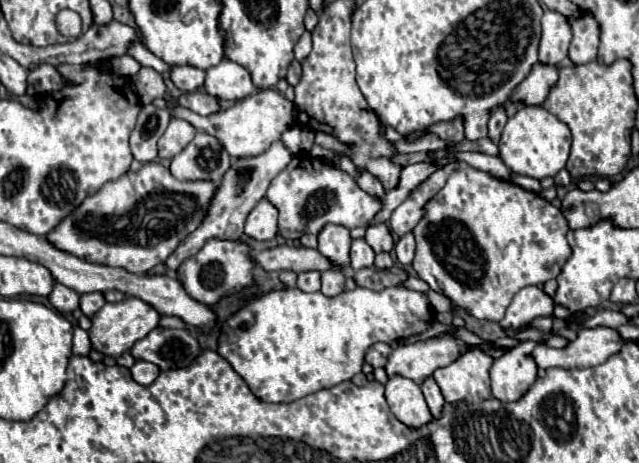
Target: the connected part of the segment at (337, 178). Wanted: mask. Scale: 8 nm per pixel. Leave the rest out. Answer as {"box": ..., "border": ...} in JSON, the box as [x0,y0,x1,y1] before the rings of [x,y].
{"box":[266,153,384,239],"border":[[[308,153],[296,155],[290,165],[272,179],[266,197],[280,211],[278,233],[284,239],[298,239],[304,233],[316,235],[326,223],[344,225],[346,229],[366,227],[384,205],[384,199],[362,191],[348,173]]]}

